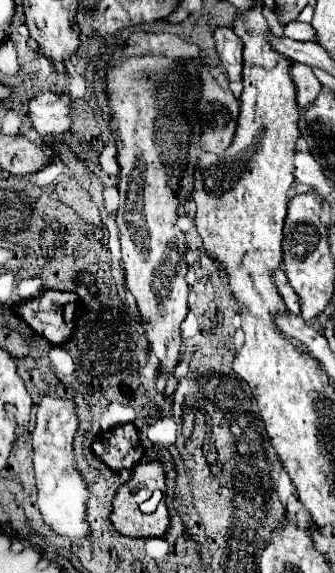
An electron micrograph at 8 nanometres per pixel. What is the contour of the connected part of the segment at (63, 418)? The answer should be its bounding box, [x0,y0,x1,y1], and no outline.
[32,394,90,542]

